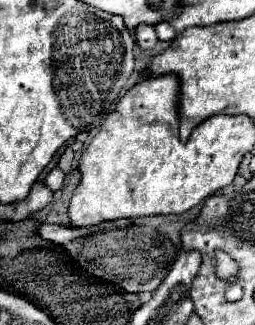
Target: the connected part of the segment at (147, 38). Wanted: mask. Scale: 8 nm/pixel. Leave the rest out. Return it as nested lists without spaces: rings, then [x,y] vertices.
[[[139,24],[135,28],[135,40],[137,40],[137,46],[143,48],[143,50],[149,50],[157,44],[157,34],[155,34],[155,28],[153,26],[147,26],[147,24]]]

